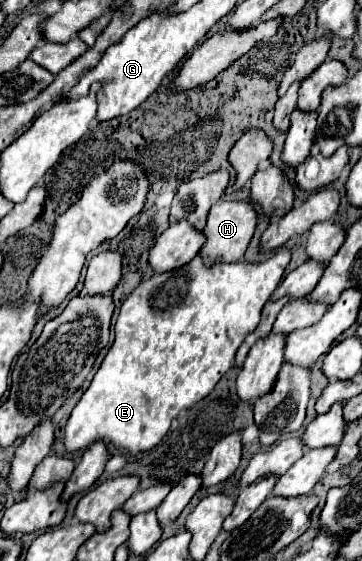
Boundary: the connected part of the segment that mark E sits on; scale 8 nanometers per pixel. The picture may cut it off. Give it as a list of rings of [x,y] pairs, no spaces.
[[[279,250],[259,264],[233,262],[207,268],[203,266],[201,256],[195,256],[179,270],[153,274],[149,280],[141,282],[123,302],[115,324],[115,342],[65,424],[65,452],[73,454],[85,450],[93,442],[111,442],[117,450],[127,454],[155,448],[167,434],[171,420],[177,418],[181,410],[203,400],[231,368],[237,348],[247,334],[257,328],[261,310],[279,286],[289,258],[289,250]]]

